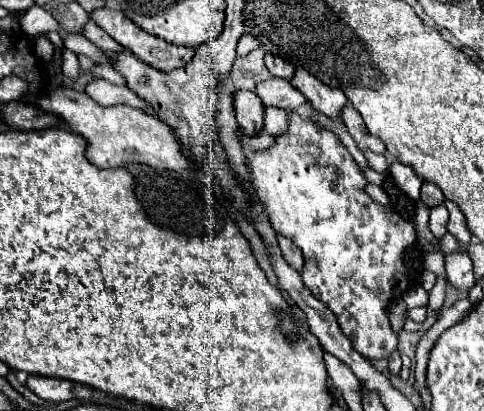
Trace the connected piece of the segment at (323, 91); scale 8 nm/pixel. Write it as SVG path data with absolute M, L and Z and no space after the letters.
M296 70L294 76L290 78L290 84L296 86L308 98L314 110L326 114L328 118L340 116L344 104L348 102L340 88L324 86L324 82L320 82L316 76L308 74L306 70Z

